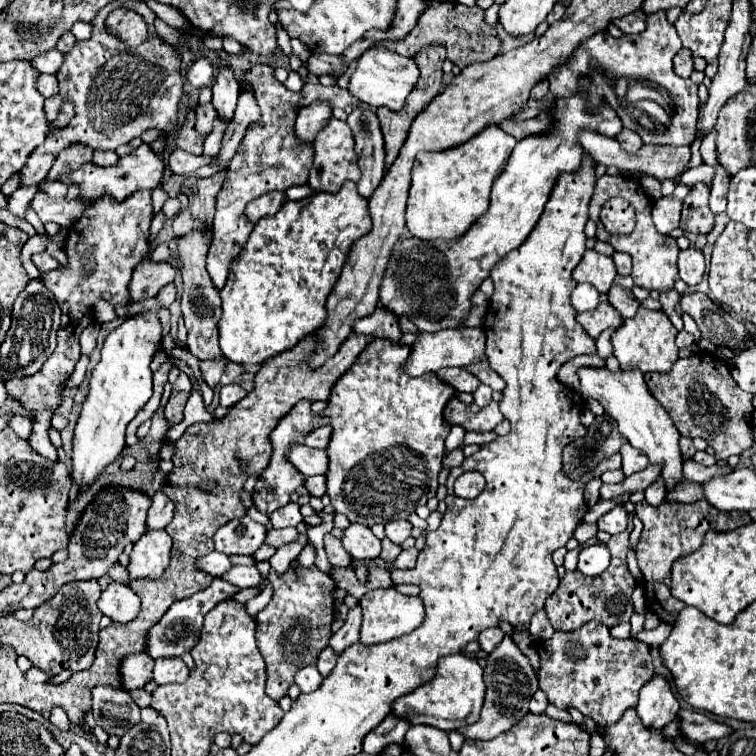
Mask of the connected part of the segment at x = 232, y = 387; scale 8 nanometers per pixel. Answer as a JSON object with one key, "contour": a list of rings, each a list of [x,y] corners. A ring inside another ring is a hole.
{"contour":[[[235,382],[235,384],[227,384],[221,386],[221,396],[219,396],[219,404],[225,408],[231,408],[233,404],[237,404],[241,398],[245,398],[245,390]]]}

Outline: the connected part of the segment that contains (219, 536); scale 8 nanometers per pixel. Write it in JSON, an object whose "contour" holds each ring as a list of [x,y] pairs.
{"contour":[[[249,516],[233,518],[225,526],[221,526],[215,536],[215,550],[223,554],[245,554],[251,556],[259,550],[259,546],[265,542],[267,528],[259,522],[253,522]]]}

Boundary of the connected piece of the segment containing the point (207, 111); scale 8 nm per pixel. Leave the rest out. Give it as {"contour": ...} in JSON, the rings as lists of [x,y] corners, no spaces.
{"contour":[[[205,104],[205,106],[197,106],[195,108],[195,132],[199,136],[207,136],[211,130],[213,130],[213,120],[217,118],[217,112],[211,104]]]}

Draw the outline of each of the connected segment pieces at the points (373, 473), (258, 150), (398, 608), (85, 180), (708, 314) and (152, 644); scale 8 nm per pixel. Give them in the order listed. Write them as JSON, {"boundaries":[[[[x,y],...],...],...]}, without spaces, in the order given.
{"boundaries":[[[[383,338],[373,340],[357,358],[357,362],[337,380],[331,390],[329,406],[325,416],[331,418],[333,436],[327,446],[329,470],[327,470],[327,494],[335,512],[345,514],[349,522],[359,522],[373,526],[377,522],[391,522],[397,518],[407,518],[417,510],[417,506],[427,504],[437,492],[437,474],[443,468],[445,438],[451,426],[443,422],[443,406],[457,396],[453,386],[439,382],[437,374],[427,374],[411,378],[405,374],[403,366],[411,354],[411,346],[397,342],[387,342]]],[[[253,64],[247,72],[243,72],[241,90],[245,86],[253,88],[255,100],[261,108],[261,118],[253,122],[245,138],[241,140],[241,148],[237,156],[233,156],[225,182],[217,194],[217,212],[213,220],[215,238],[211,242],[207,254],[207,272],[217,288],[223,288],[231,262],[239,256],[243,244],[251,236],[253,222],[245,216],[245,206],[255,200],[257,196],[271,192],[271,190],[287,190],[295,184],[307,184],[307,174],[311,170],[311,162],[315,158],[313,144],[301,144],[295,134],[295,118],[299,110],[299,100],[303,100],[303,92],[291,92],[285,88],[273,74],[273,66],[269,64]]],[[[395,588],[371,590],[359,602],[363,608],[363,624],[361,624],[361,638],[359,638],[361,644],[379,644],[379,642],[387,642],[397,636],[409,634],[415,628],[419,628],[425,620],[425,606],[421,598],[405,596]]],[[[141,144],[133,154],[123,156],[117,166],[101,168],[101,166],[95,166],[93,162],[89,162],[89,164],[83,164],[79,170],[63,176],[63,182],[65,184],[77,182],[81,186],[81,198],[87,200],[89,204],[95,202],[97,198],[105,196],[105,194],[111,194],[115,200],[121,202],[127,196],[131,196],[135,190],[159,186],[161,178],[163,178],[163,172],[165,172],[165,158],[161,154],[157,154],[157,152],[153,152],[149,144]]],[[[691,292],[681,296],[679,306],[697,322],[701,336],[709,338],[717,346],[739,348],[739,342],[743,338],[751,338],[751,334],[739,320],[735,320],[703,292]]],[[[215,578],[211,582],[211,586],[207,586],[205,590],[185,598],[185,600],[179,600],[175,602],[167,614],[149,630],[147,634],[147,654],[151,658],[173,658],[173,656],[181,656],[183,652],[191,650],[197,640],[199,640],[199,632],[201,632],[201,626],[203,626],[203,616],[219,602],[227,600],[227,598],[233,598],[235,594],[239,592],[239,588],[223,578]]]]}

